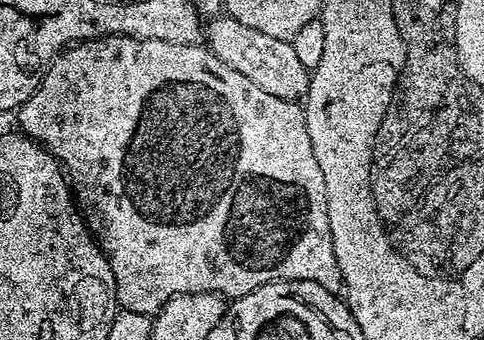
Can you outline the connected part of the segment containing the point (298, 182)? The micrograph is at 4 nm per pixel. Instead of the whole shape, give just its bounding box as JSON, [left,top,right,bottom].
[17,37,343,315]

